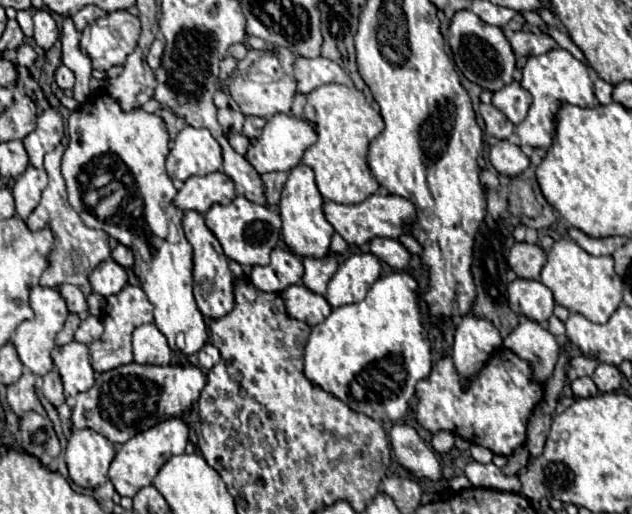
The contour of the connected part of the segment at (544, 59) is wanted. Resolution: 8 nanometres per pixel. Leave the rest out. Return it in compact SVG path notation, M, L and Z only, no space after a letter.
M553 48L541 56L529 56L523 68L521 86L533 96L527 118L517 126L517 136L519 136L521 146L547 146L549 148L553 140L553 130L555 130L555 114L559 112L563 104L575 104L575 106L585 106L585 108L597 106L589 68L563 48Z

